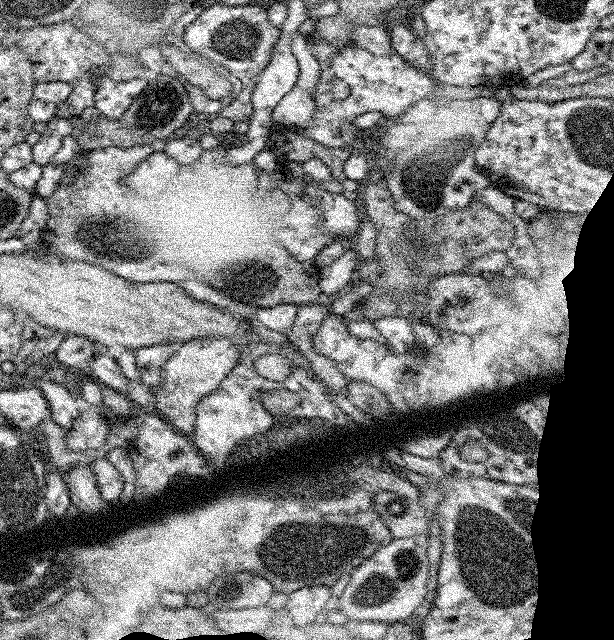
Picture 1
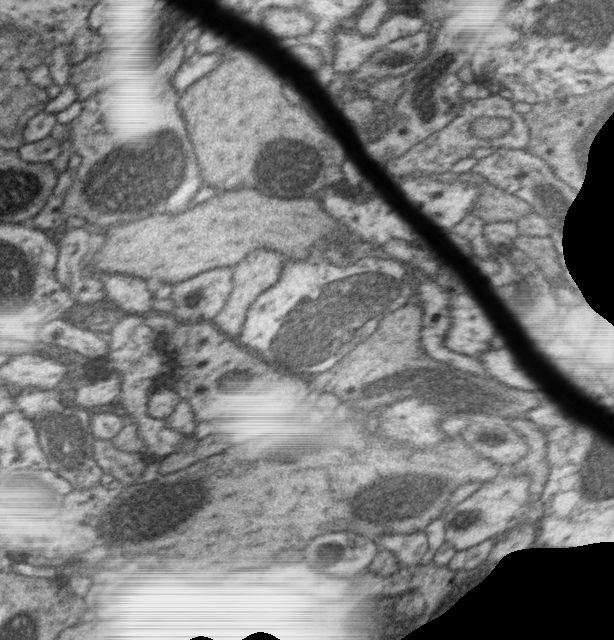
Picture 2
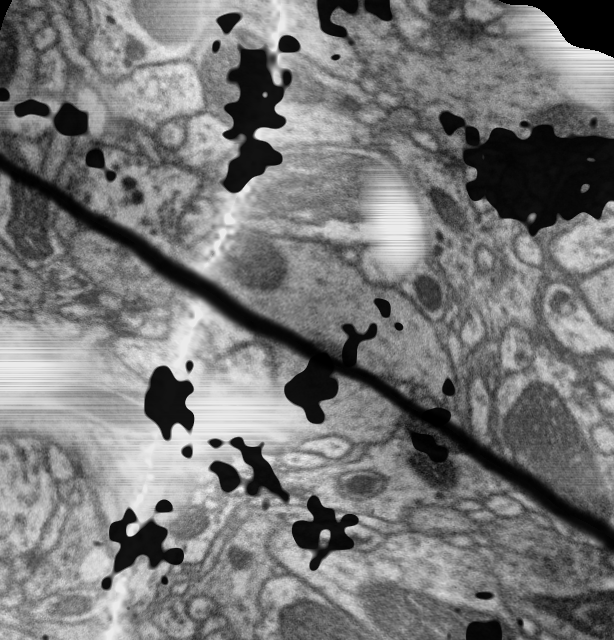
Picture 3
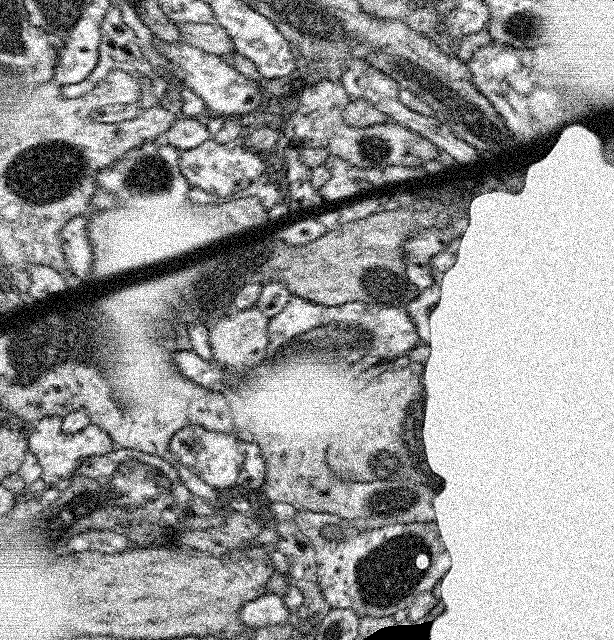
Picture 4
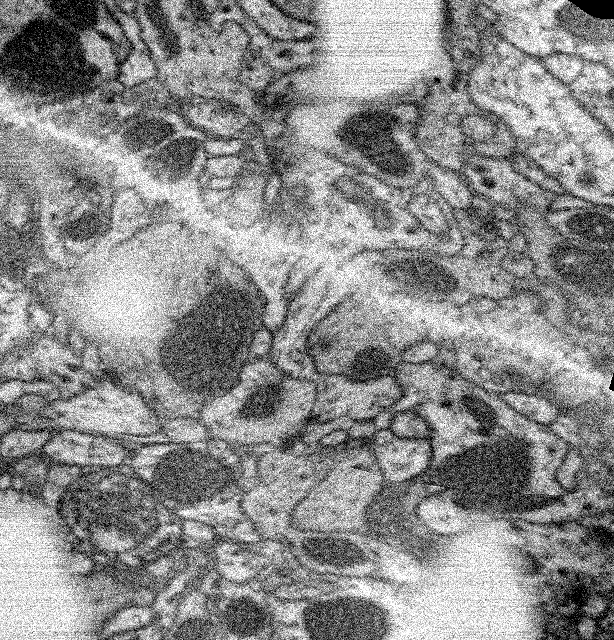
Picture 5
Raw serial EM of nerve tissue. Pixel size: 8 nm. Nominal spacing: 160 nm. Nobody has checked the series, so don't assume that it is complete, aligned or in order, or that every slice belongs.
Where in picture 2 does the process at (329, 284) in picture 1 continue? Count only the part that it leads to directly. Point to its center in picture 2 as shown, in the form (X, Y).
(431, 102)

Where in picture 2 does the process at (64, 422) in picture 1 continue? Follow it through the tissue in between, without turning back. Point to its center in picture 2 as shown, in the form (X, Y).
(58, 332)

